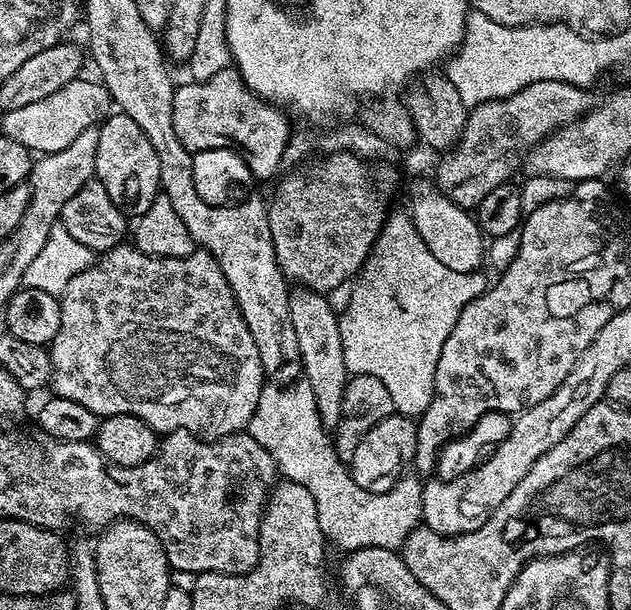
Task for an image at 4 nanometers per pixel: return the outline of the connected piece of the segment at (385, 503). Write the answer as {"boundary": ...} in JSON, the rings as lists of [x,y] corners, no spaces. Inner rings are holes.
{"boundary":[[[305,380],[289,386],[264,385],[257,408],[249,420],[246,433],[257,440],[263,448],[271,453],[274,463],[284,470],[290,481],[301,484],[313,492],[313,500],[317,504],[317,520],[323,529],[324,539],[341,546],[345,552],[364,550],[365,548],[381,548],[382,550],[398,551],[403,541],[423,522],[423,488],[424,483],[418,477],[404,476],[399,479],[388,494],[365,492],[361,484],[353,480],[348,463],[341,461],[328,427],[323,425],[317,410],[317,400],[313,396],[313,388]]]}

